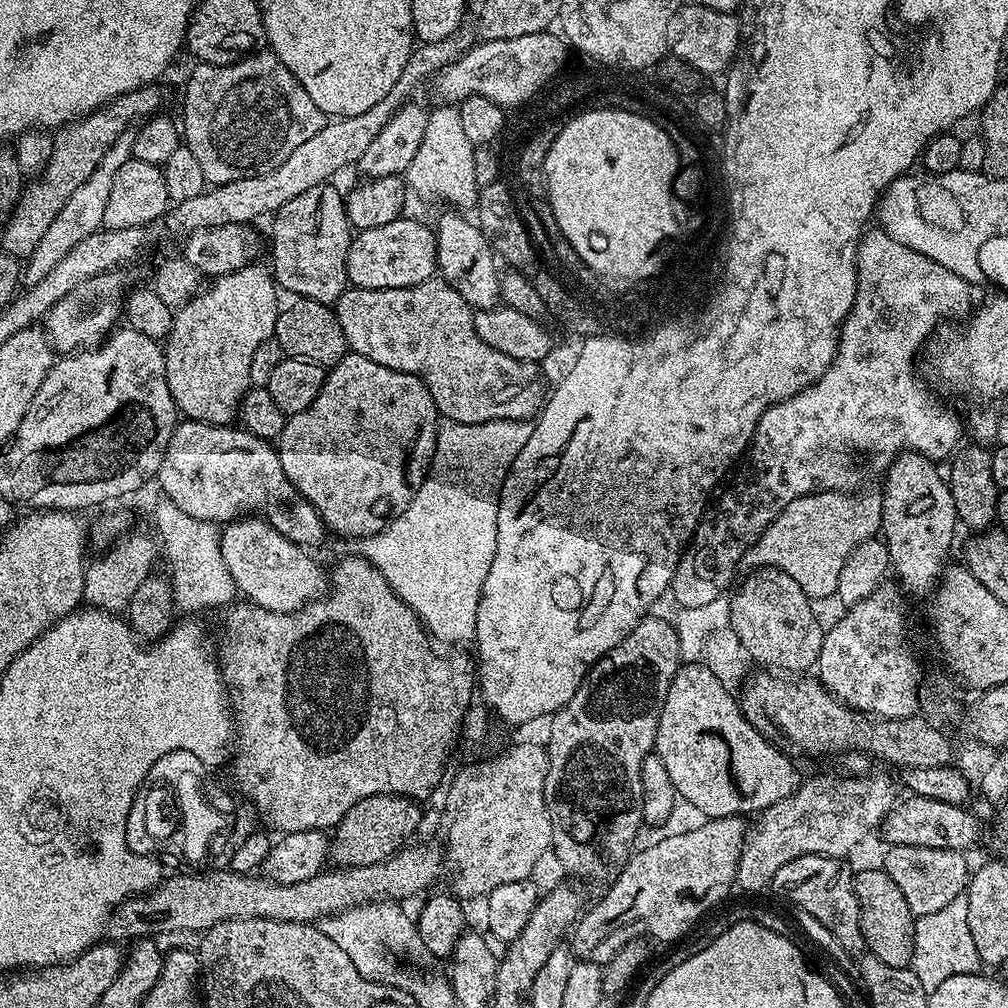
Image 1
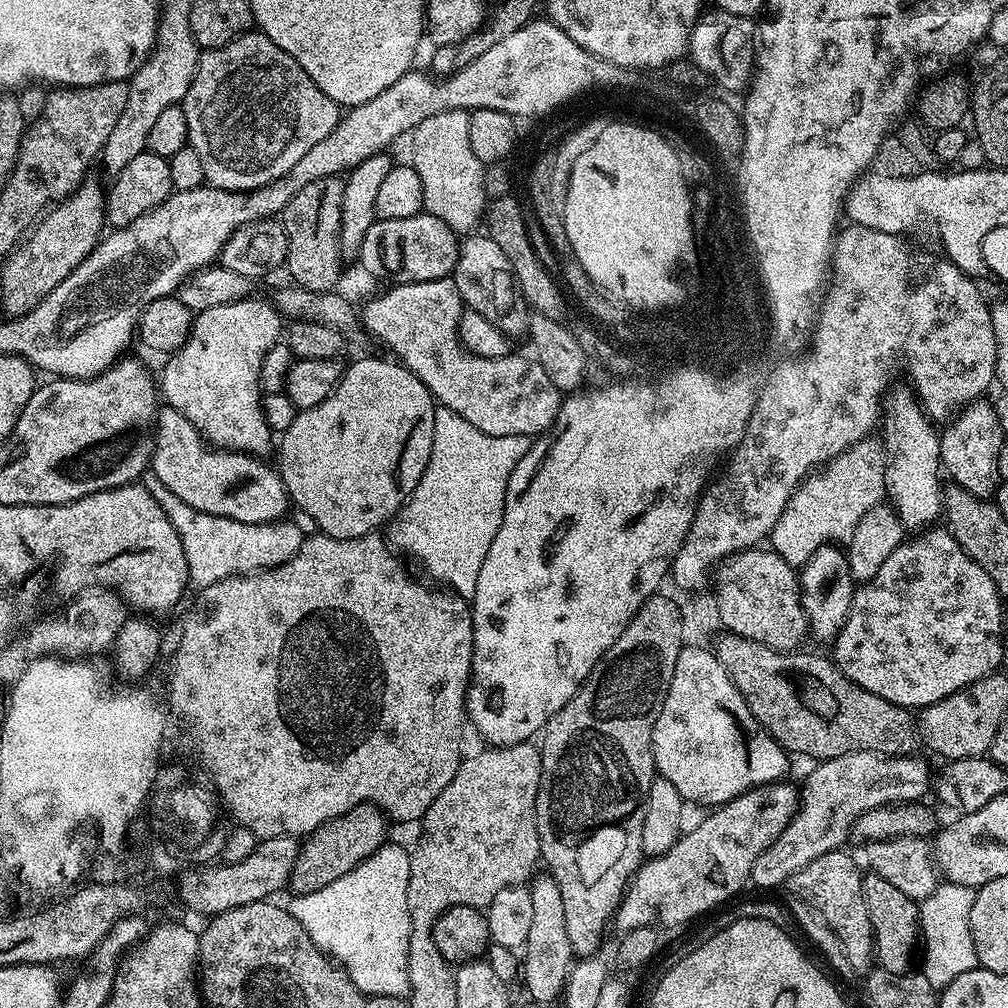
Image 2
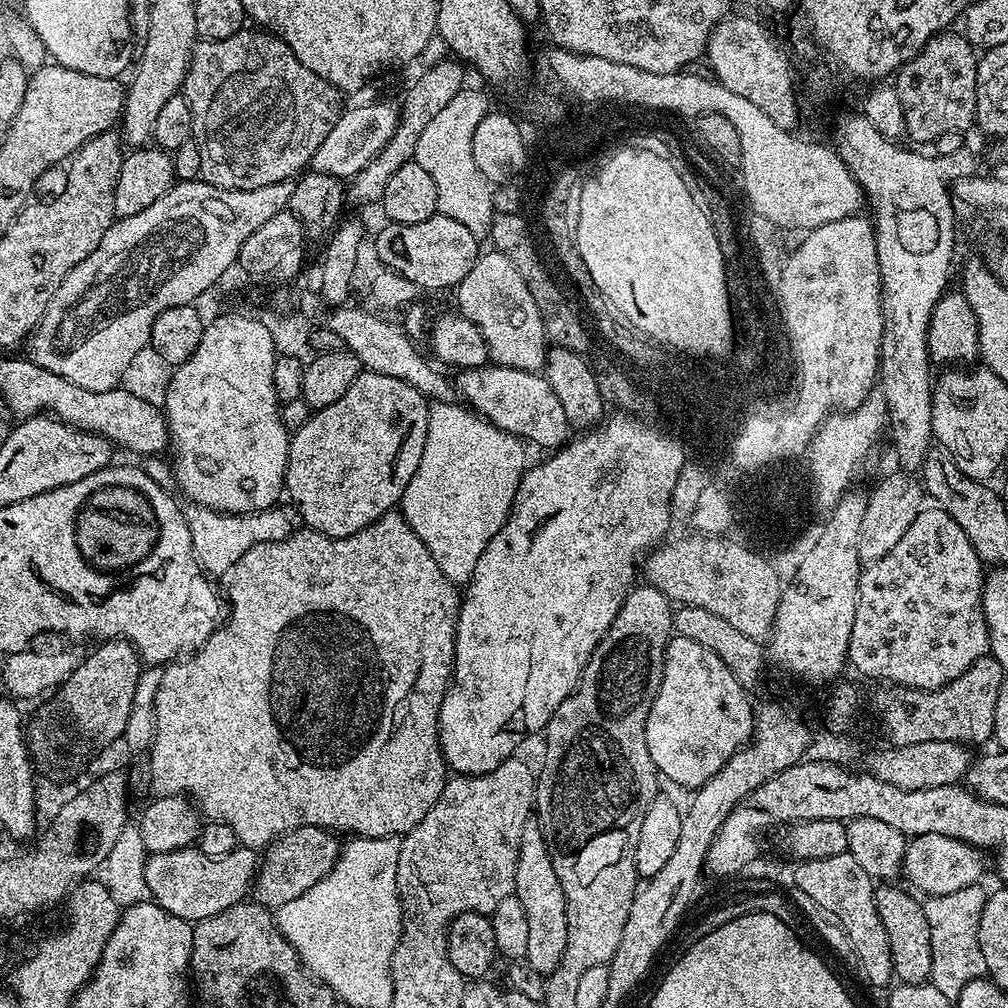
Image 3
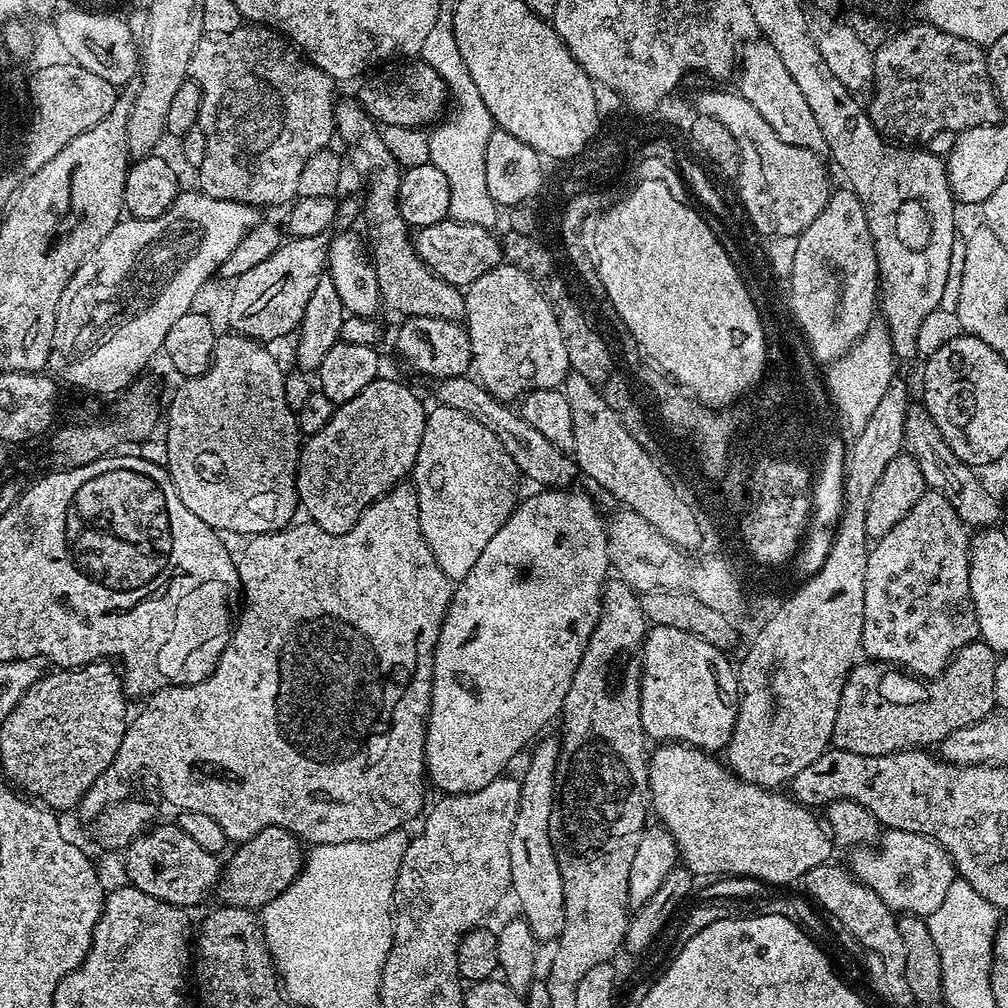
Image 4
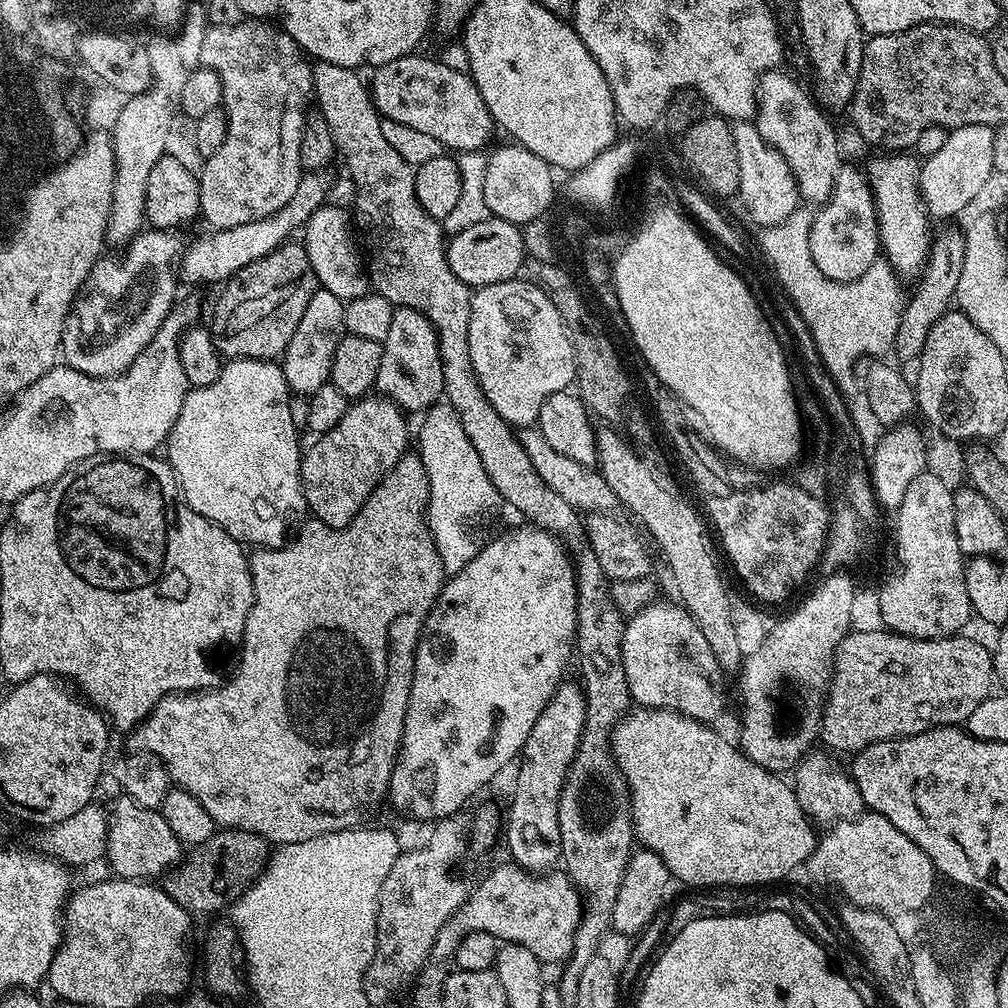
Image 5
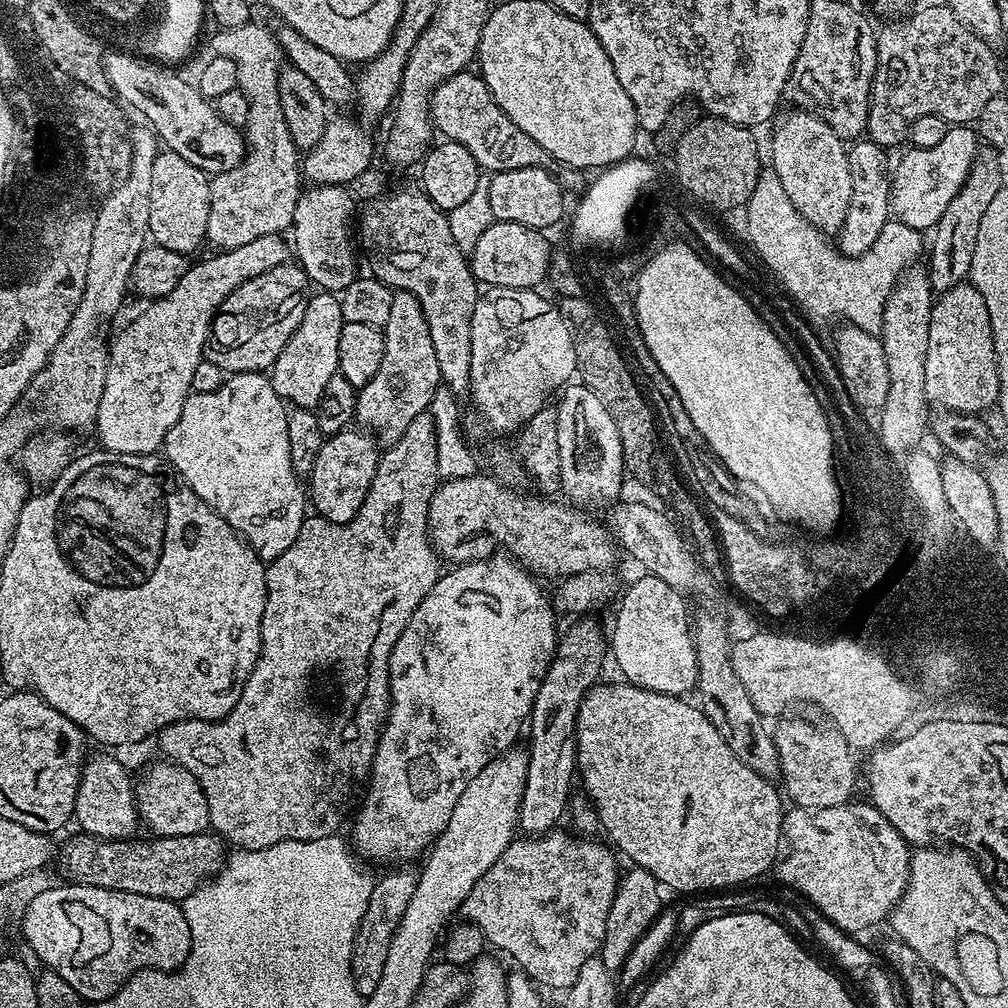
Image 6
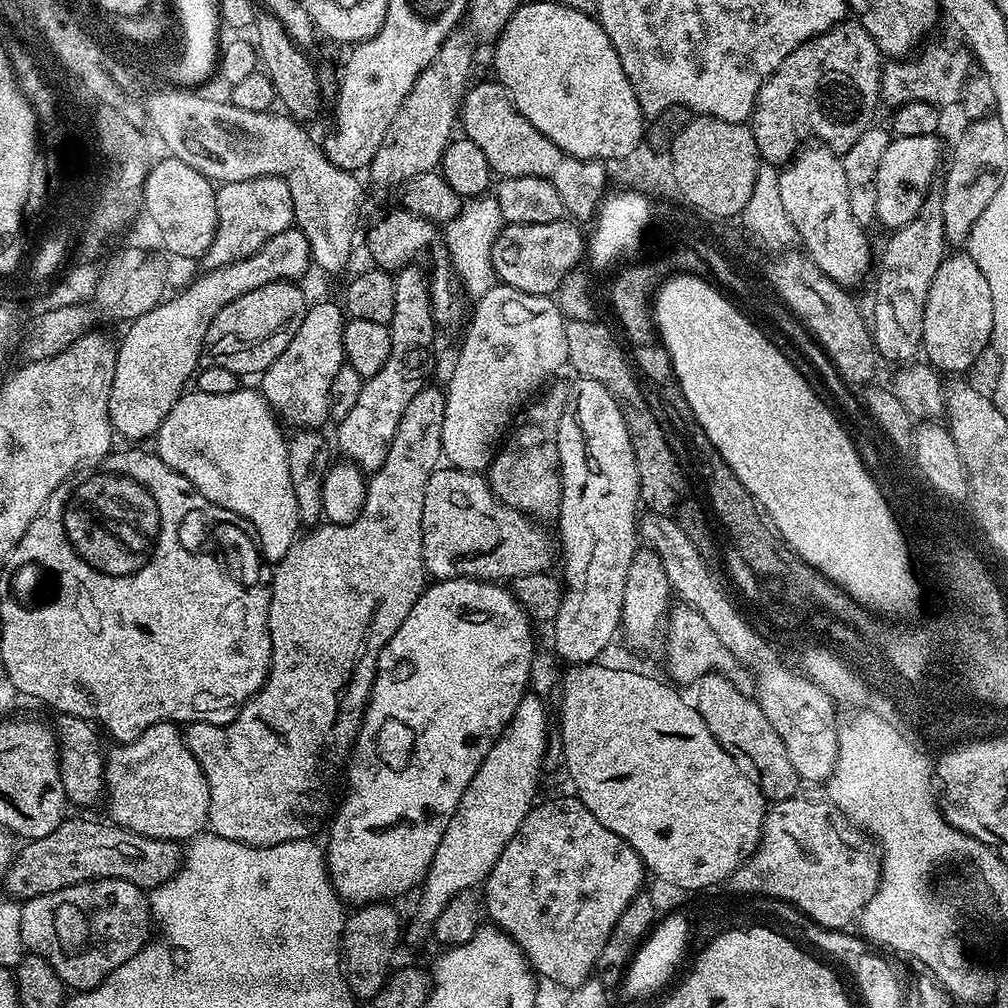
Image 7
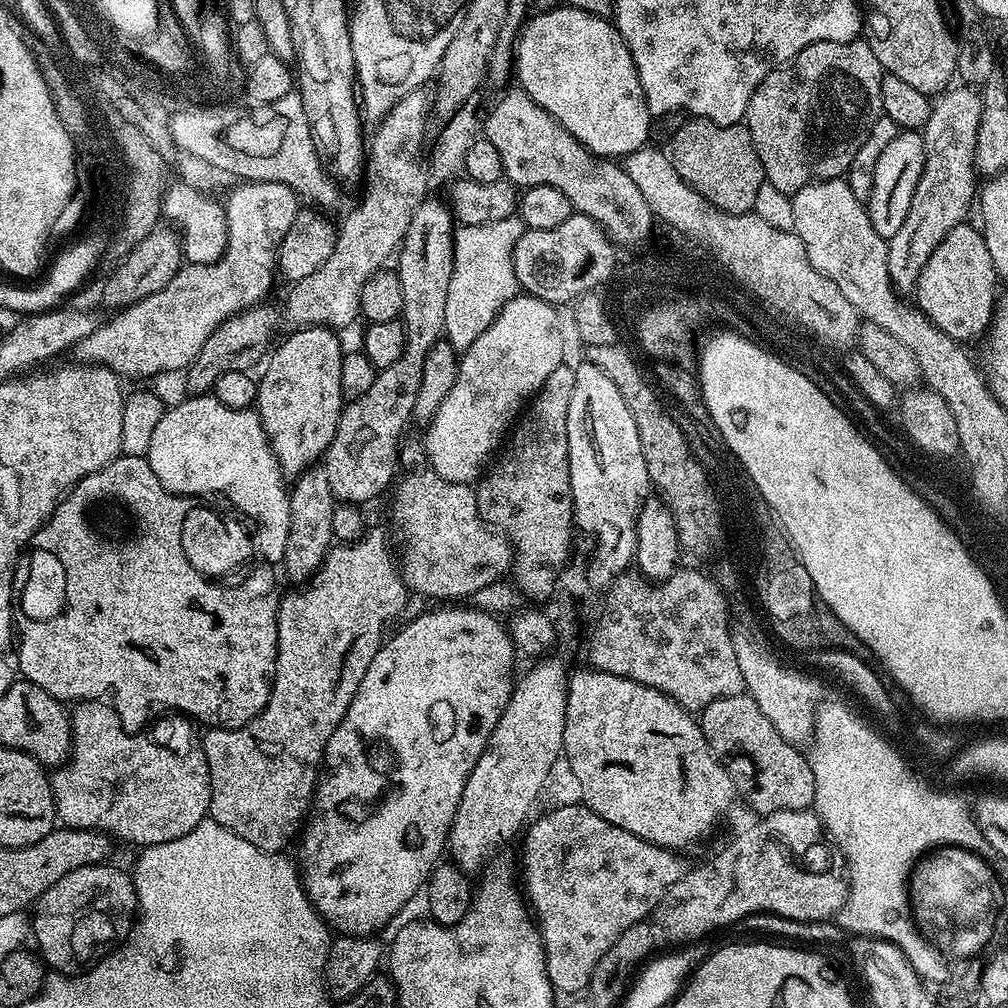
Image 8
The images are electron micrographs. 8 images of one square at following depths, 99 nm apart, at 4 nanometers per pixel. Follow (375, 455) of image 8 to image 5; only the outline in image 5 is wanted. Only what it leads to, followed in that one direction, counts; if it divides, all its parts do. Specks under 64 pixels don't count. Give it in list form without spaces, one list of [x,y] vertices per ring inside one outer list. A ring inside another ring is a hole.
[[[393,307],[393,317],[390,319],[389,333],[383,340],[382,362],[378,366],[375,391],[385,400],[392,400],[405,413],[423,413],[432,407],[444,395],[442,382],[442,362],[440,361],[440,343],[436,341],[436,329],[432,327],[425,316],[418,314],[418,310]]]

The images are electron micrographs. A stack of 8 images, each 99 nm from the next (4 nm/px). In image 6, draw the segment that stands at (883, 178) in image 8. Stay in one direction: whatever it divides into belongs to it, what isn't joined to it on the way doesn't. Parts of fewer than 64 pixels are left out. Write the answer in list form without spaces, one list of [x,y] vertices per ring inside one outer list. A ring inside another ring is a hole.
[[[968,126],[949,127],[946,138],[934,146],[925,148],[909,147],[908,153],[896,164],[896,169],[890,172],[890,187],[888,189],[888,206],[891,215],[901,220],[906,226],[931,230],[942,218],[946,206],[954,198],[968,177],[972,159],[978,151],[978,136]]]

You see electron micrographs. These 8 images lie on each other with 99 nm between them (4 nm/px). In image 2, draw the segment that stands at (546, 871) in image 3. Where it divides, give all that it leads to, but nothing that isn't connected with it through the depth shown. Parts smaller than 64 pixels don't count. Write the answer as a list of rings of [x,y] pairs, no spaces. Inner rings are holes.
[[[537,875],[530,884],[534,923],[530,926],[530,938],[522,949],[522,983],[540,1004],[552,1004],[561,999],[568,971],[574,963],[570,933],[566,930],[566,909],[562,906],[562,890],[558,890],[551,875]]]

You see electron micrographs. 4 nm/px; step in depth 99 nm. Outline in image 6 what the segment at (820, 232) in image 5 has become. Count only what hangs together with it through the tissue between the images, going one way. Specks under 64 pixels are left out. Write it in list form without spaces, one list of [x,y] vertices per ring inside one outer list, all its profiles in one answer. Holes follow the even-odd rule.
[[[860,138],[848,148],[850,166],[850,206],[846,206],[846,216],[838,233],[838,248],[845,256],[861,256],[868,250],[882,232],[882,226],[890,219],[888,189],[890,176],[884,172],[885,149],[869,138]]]

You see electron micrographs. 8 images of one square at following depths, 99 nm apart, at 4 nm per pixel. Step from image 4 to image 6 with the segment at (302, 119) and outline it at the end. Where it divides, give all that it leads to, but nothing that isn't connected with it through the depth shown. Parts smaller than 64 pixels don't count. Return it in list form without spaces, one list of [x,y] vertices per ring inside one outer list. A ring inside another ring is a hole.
[[[256,23],[219,29],[212,40],[211,51],[217,56],[229,56],[236,64],[236,83],[240,93],[248,99],[248,120],[242,126],[248,147],[244,159],[230,170],[215,173],[210,180],[210,218],[206,222],[206,240],[216,250],[236,248],[239,244],[254,242],[254,238],[275,236],[291,229],[292,221],[296,219],[296,203],[302,195],[302,160],[290,138],[290,130],[282,114],[282,102],[278,98],[278,78],[282,67],[280,43],[276,41],[271,27],[263,28]]]

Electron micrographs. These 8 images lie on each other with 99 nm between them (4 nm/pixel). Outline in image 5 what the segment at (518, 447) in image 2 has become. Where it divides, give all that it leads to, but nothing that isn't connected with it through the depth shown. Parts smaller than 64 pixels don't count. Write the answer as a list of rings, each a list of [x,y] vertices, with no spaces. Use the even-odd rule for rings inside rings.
[[[448,403],[433,404],[422,419],[418,455],[428,479],[428,529],[445,573],[455,574],[476,557],[478,543],[472,537],[472,526],[495,504],[499,505],[501,498],[482,466],[482,458],[478,458],[478,450],[466,438],[458,414]]]

